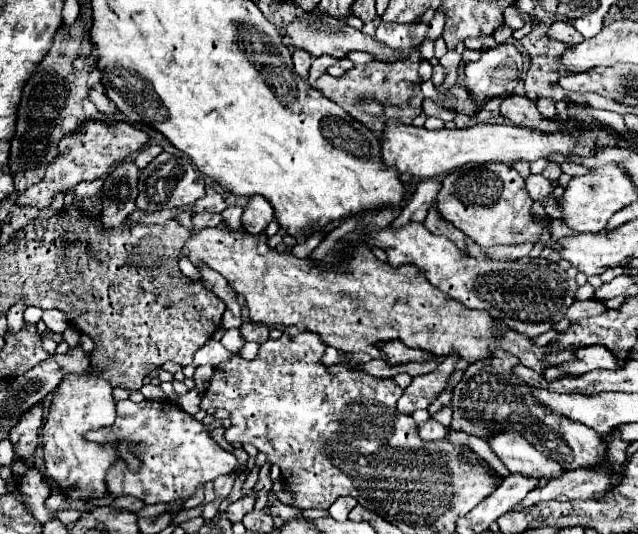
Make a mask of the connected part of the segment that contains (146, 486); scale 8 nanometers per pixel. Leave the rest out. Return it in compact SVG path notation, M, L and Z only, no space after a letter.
M118 401L114 425L86 433L86 439L102 445L108 441L118 445L122 439L128 439L128 449L134 451L142 463L140 471L132 473L124 459L118 459L118 463L108 471L108 491L114 497L138 497L146 505L168 503L180 497L190 499L200 483L212 481L218 475L228 475L236 469L236 457L212 439L210 425L194 419L194 415L170 401Z

